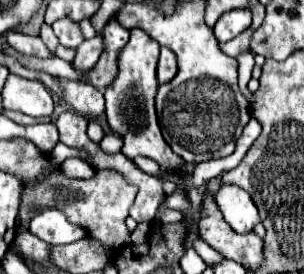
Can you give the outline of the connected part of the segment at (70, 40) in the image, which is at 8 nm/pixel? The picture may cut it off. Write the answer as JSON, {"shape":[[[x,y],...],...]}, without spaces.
{"shape":[[[62,18],[62,20],[54,22],[52,28],[54,28],[60,44],[66,46],[66,48],[78,48],[84,42],[82,32],[80,32],[80,26],[76,22],[68,20],[68,18]]]}

